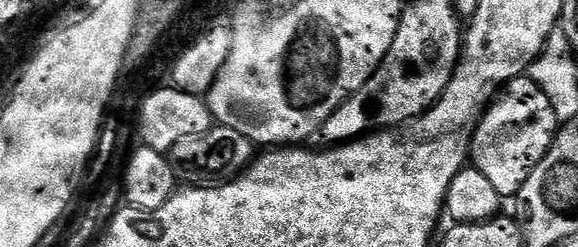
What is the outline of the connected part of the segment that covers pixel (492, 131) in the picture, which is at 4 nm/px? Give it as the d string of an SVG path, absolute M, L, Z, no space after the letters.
M528 75L517 77L505 85L482 114L482 120L474 128L474 137L470 141L469 160L473 168L480 171L480 175L485 175L492 182L492 187L496 187L496 191L503 199L517 198L528 175L532 175L536 163L544 159L559 128L560 122L556 111L552 111L552 103L548 103L548 95L544 95L544 91L540 91L540 87L536 87L536 83Z

